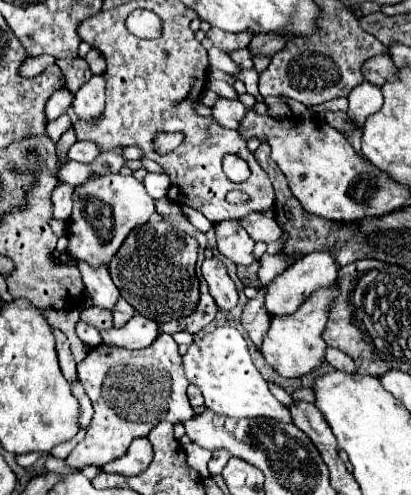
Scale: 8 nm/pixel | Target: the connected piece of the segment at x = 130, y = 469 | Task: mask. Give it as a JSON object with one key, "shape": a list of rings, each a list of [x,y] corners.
{"shape":[[[147,437],[136,438],[128,451],[119,460],[103,466],[103,472],[119,472],[125,476],[135,476],[143,472],[153,459],[153,449]]]}

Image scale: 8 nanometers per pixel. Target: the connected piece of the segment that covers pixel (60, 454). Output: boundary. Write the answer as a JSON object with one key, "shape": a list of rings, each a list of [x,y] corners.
{"shape":[[[87,428],[81,429],[71,440],[61,443],[60,445],[53,448],[51,451],[51,455],[57,459],[66,459],[73,448],[83,440],[85,434],[87,432]]]}

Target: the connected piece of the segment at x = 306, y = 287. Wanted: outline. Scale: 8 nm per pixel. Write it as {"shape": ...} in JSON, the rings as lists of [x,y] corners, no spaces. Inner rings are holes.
{"shape":[[[309,252],[295,264],[291,264],[283,274],[279,274],[269,286],[265,294],[265,308],[271,316],[281,316],[281,314],[293,314],[299,310],[299,306],[319,288],[329,288],[335,278],[337,278],[337,262],[329,252]]]}

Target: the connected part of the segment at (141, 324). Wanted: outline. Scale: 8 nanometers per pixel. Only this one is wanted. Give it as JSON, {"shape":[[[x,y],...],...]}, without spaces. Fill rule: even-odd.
{"shape":[[[135,314],[125,326],[121,326],[121,328],[113,326],[109,330],[101,330],[99,334],[103,338],[103,344],[135,350],[135,348],[149,346],[157,338],[157,332],[159,332],[157,322]]]}

